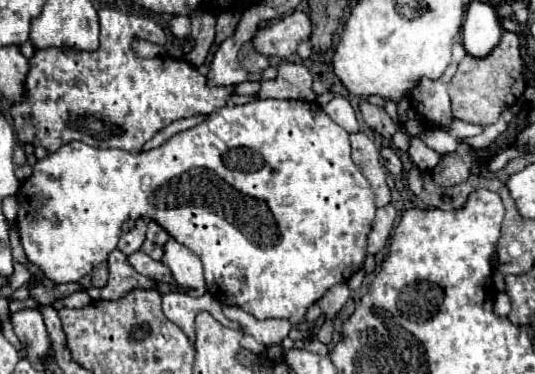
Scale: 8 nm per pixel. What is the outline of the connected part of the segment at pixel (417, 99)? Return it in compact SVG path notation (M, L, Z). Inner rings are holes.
M455 44L453 58L445 70L445 74L437 80L423 78L417 88L411 92L411 106L419 114L427 118L429 124L451 124L451 104L447 94L447 84L453 78L457 64L459 64L459 52L465 52L461 44Z

